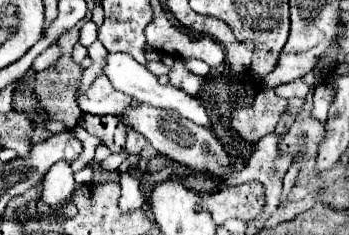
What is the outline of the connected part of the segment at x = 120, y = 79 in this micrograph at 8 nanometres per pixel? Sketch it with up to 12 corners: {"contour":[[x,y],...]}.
{"contour":[[108,54],[104,74],[140,104],[212,128],[198,96],[162,86],[130,54]]}

